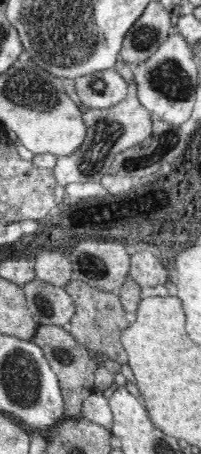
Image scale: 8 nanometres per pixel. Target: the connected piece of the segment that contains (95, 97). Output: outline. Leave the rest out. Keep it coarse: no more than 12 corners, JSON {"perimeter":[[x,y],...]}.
{"perimeter":[[114,70],[74,80],[80,102],[112,108],[126,94]]}

